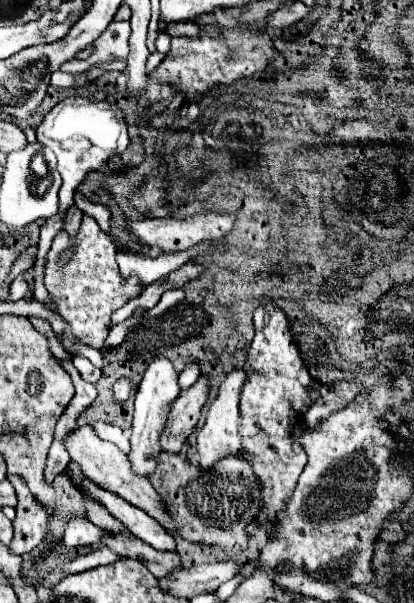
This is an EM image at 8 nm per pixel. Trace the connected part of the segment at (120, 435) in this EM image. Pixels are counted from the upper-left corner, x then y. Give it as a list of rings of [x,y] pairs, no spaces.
[[[101,421],[92,424],[92,427],[101,439],[112,441],[112,443],[118,445],[126,454],[130,452],[131,444],[129,440],[129,431],[122,430],[117,426],[109,425]]]

